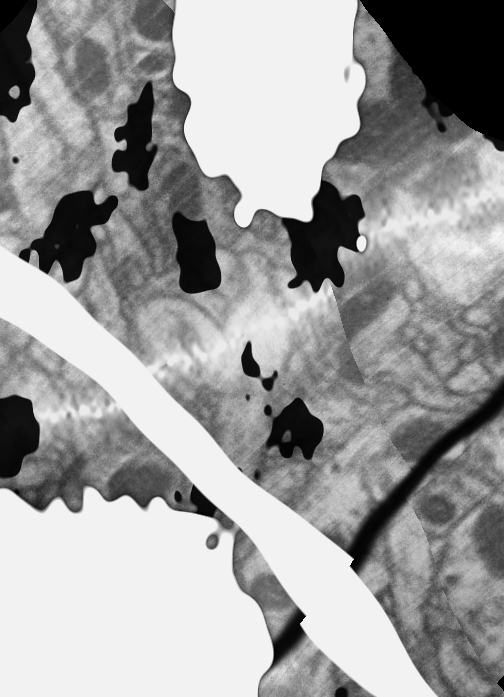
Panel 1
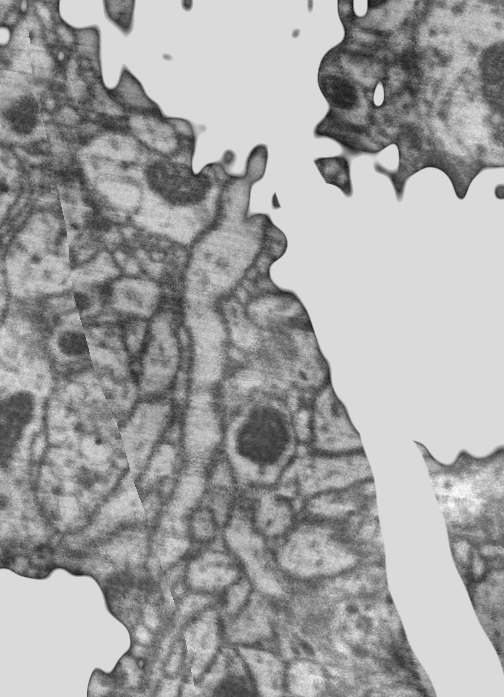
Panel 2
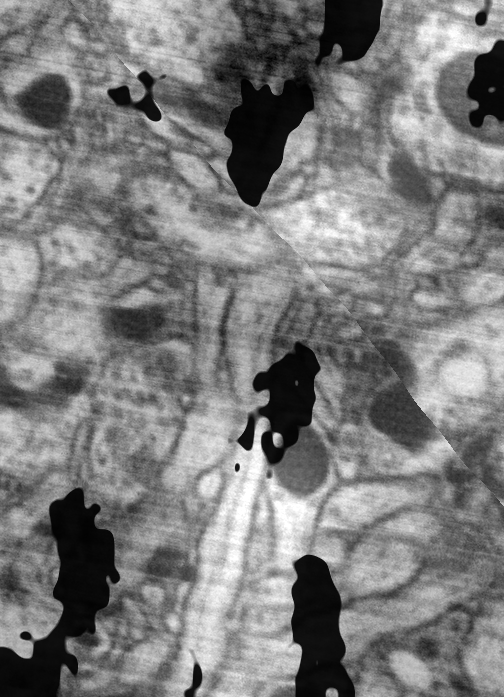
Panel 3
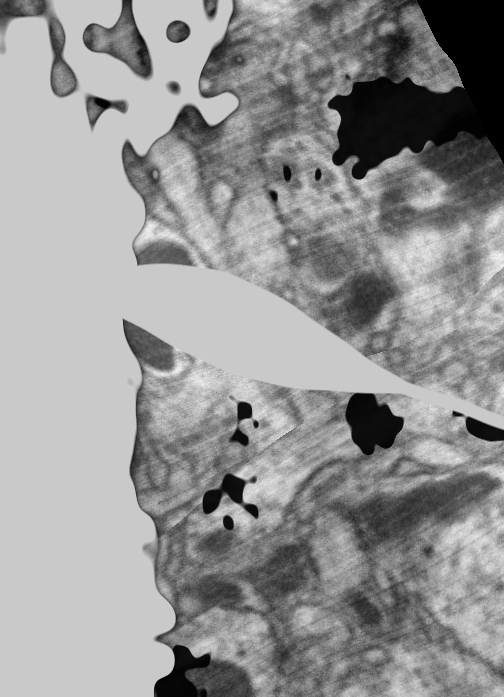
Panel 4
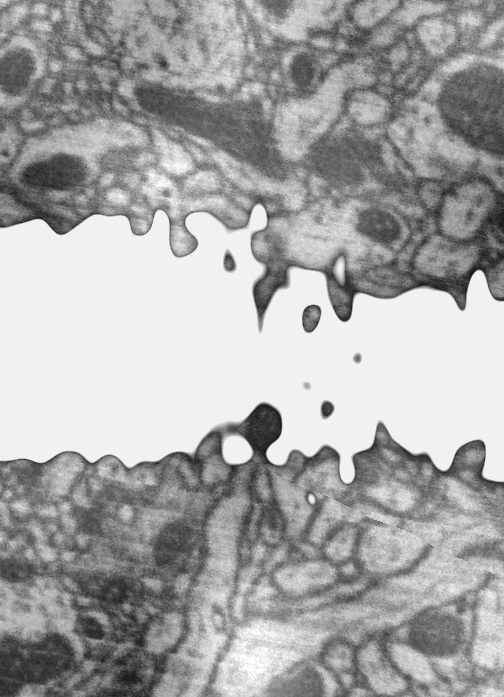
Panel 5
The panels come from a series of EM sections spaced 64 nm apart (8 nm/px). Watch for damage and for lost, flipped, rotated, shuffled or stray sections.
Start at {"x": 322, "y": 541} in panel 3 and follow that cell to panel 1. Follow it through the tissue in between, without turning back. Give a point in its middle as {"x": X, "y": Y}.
{"x": 43, "y": 356}

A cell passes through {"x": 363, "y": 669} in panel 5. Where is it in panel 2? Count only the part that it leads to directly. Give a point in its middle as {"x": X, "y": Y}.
{"x": 306, "y": 680}

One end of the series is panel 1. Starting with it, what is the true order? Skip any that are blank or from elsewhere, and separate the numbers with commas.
1, 5, 4, 3, 2

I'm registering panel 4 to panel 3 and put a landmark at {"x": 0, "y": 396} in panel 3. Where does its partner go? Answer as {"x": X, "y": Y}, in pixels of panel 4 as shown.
{"x": 438, "y": 152}

